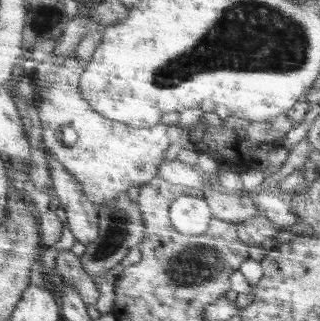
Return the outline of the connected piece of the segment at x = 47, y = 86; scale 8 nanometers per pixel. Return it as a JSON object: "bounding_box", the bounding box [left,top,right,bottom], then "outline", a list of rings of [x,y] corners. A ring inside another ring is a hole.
{"bounding_box":[30,53,173,207],"outline":[[[73,53],[63,64],[52,58],[30,74],[39,85],[37,102],[45,145],[84,185],[87,197],[100,207],[116,203],[133,187],[141,188],[160,175],[161,167],[170,161],[167,151],[173,147],[173,138],[169,134],[170,126],[165,123],[153,128],[135,128],[100,114],[81,92],[81,79],[87,67]],[[65,131],[76,131],[79,139],[69,145]]]}

